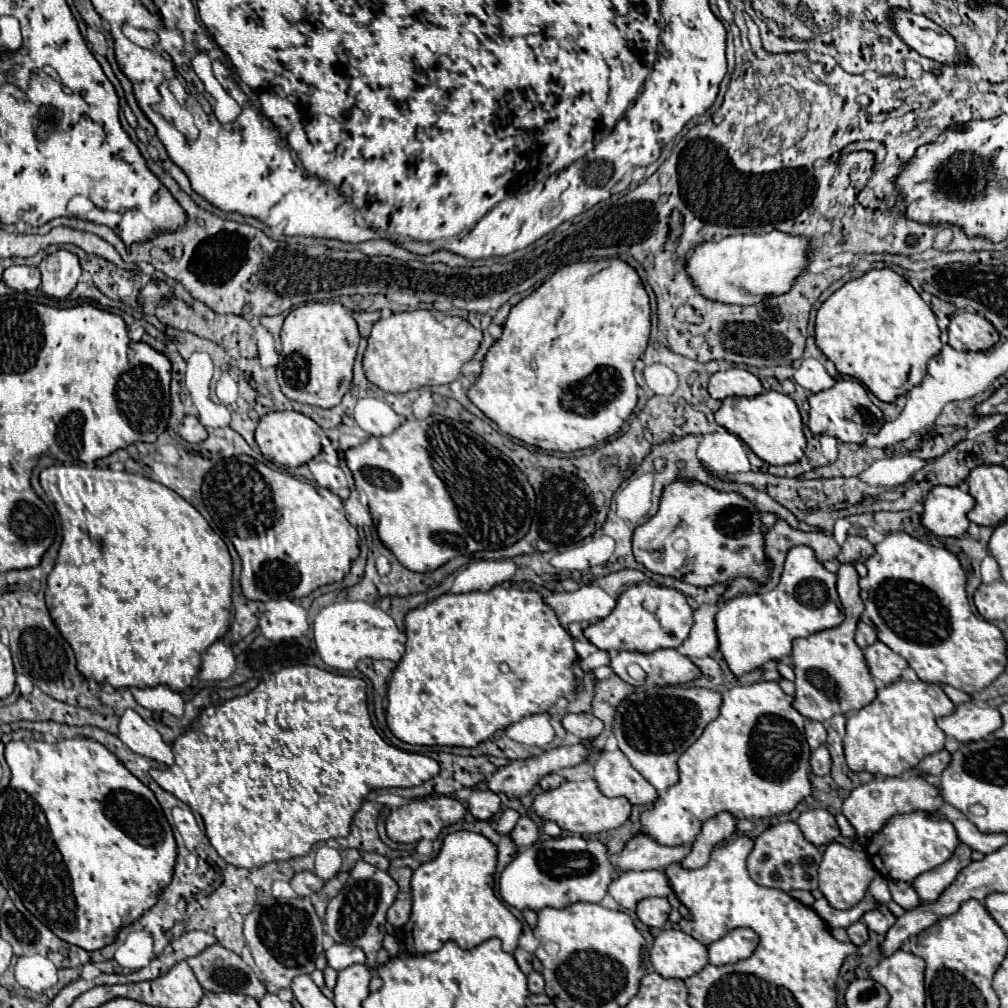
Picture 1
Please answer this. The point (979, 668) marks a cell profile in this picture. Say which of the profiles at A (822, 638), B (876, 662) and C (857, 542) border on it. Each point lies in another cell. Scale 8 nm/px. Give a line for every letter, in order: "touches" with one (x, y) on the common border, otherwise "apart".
A: touches (861, 599)
B: touches (895, 651)
C: touches (872, 555)

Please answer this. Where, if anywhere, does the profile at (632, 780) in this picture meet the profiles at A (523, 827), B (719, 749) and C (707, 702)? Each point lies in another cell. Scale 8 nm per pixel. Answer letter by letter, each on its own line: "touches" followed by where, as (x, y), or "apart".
A: apart
B: touches (656, 800)
C: touches (638, 771)

